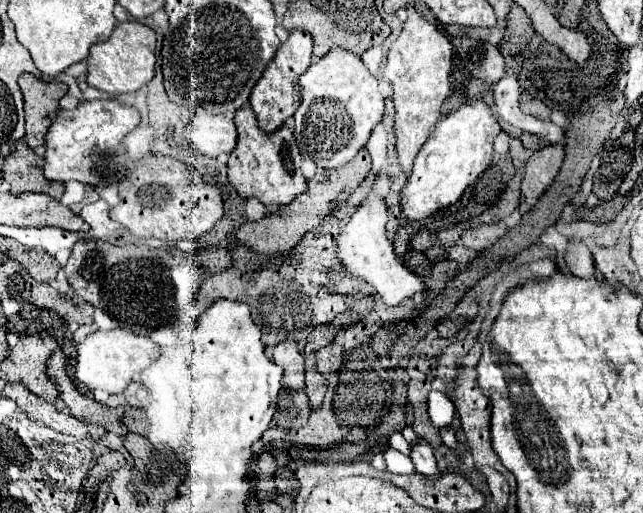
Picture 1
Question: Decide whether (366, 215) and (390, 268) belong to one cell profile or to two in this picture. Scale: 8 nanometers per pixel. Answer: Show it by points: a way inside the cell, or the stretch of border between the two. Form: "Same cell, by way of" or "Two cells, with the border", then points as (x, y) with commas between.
Same cell, by way of (381, 262)

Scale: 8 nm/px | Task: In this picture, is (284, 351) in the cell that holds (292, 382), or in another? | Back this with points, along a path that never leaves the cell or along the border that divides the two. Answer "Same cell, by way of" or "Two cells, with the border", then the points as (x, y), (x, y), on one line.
Same cell, by way of (288, 367)

